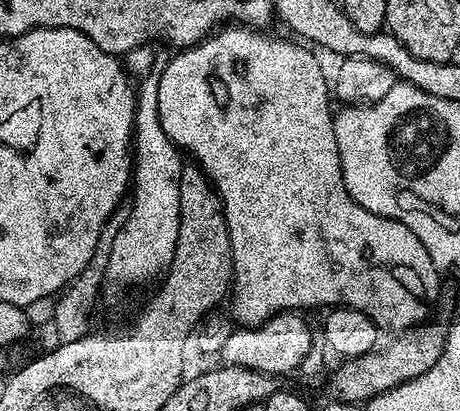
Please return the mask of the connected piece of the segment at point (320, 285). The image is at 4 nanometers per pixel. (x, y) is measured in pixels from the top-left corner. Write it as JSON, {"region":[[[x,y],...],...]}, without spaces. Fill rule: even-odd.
{"region":[[[225,26],[220,30],[196,44],[194,48],[187,48],[178,51],[176,54],[170,55],[167,62],[167,70],[163,70],[163,78],[159,78],[159,122],[163,122],[163,131],[171,138],[171,142],[176,144],[178,149],[190,152],[192,159],[201,165],[205,171],[209,181],[213,183],[218,194],[221,195],[221,201],[225,207],[225,217],[227,218],[227,230],[231,234],[231,254],[233,255],[233,282],[231,285],[231,301],[233,300],[233,316],[238,320],[237,324],[242,328],[259,327],[266,320],[271,319],[280,312],[288,312],[290,310],[304,310],[303,308],[321,308],[328,309],[330,306],[344,306],[346,308],[354,308],[359,310],[367,318],[371,318],[371,322],[377,324],[378,329],[385,330],[390,328],[390,333],[400,334],[406,328],[412,328],[420,325],[426,319],[425,315],[429,312],[429,303],[437,296],[437,291],[441,288],[441,280],[439,277],[439,269],[431,262],[431,254],[427,254],[427,246],[423,246],[423,242],[419,242],[419,238],[415,238],[415,234],[411,234],[411,230],[407,230],[407,226],[403,226],[403,222],[393,220],[390,216],[380,216],[379,214],[371,214],[371,210],[363,210],[363,206],[359,206],[359,202],[355,202],[351,198],[351,194],[347,194],[347,186],[343,182],[343,174],[341,173],[341,159],[339,158],[339,146],[335,142],[335,130],[333,129],[334,109],[329,109],[329,98],[331,100],[331,84],[327,79],[325,81],[325,72],[321,69],[321,64],[308,52],[310,49],[304,43],[298,42],[296,39],[288,38],[284,40],[281,36],[268,36],[270,33],[265,30],[258,30],[248,26]]]}

